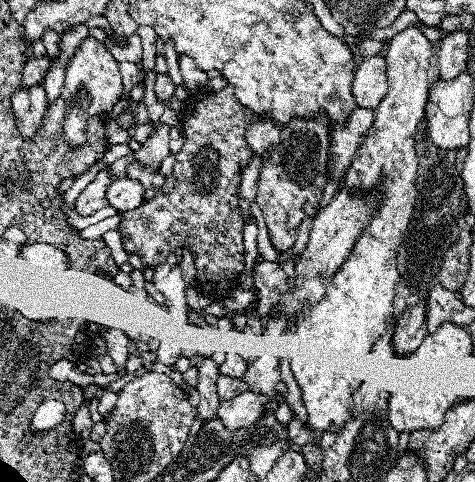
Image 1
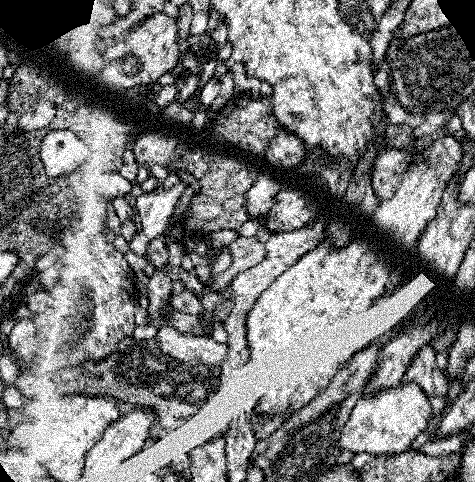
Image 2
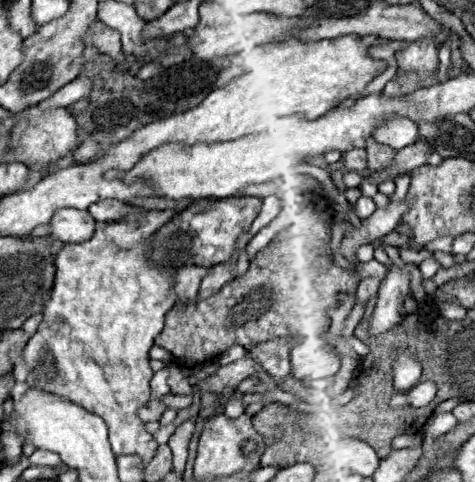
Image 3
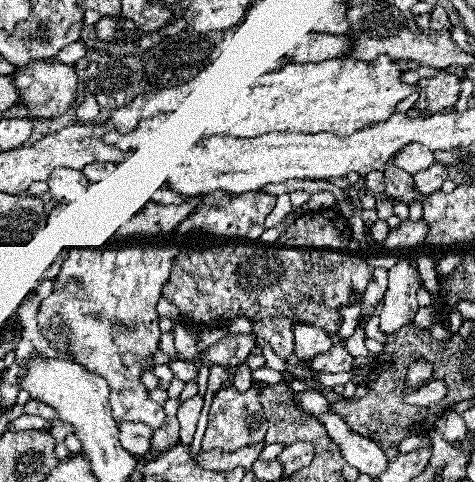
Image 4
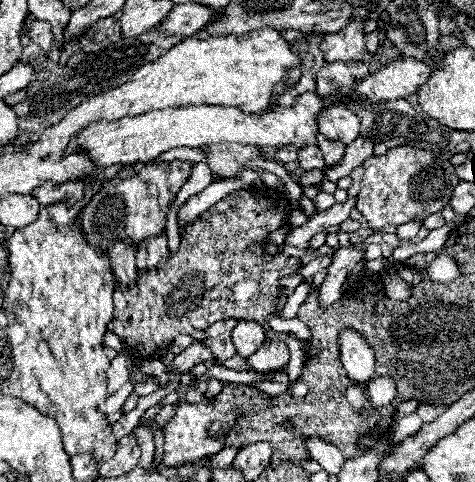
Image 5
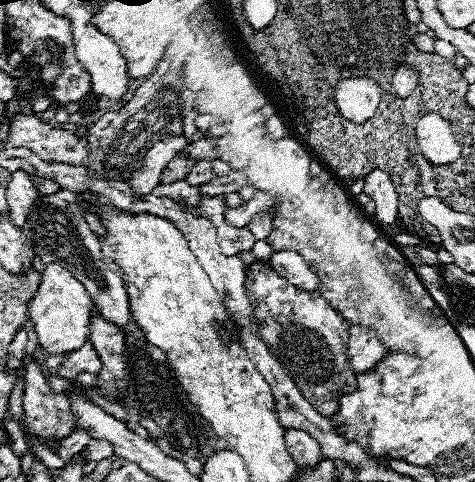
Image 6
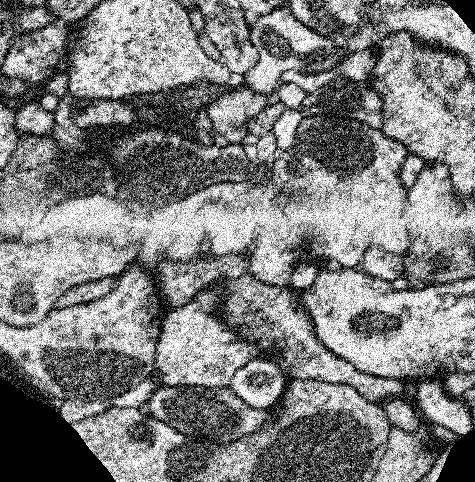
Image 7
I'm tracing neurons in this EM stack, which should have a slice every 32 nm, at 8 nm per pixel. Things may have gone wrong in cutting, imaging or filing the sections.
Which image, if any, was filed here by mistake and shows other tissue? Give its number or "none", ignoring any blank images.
7

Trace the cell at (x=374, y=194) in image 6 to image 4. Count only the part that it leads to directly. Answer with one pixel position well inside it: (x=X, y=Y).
(x=336, y=360)

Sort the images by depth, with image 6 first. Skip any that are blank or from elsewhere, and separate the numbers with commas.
6, 2, 1, 5, 3, 4

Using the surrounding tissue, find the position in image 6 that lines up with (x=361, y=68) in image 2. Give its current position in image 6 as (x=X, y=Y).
(x=401, y=451)

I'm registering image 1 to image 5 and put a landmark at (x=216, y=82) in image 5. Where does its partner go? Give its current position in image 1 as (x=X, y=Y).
(x=335, y=326)

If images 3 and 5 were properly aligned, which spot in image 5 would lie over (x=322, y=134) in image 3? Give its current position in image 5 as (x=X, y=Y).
(x=271, y=130)

